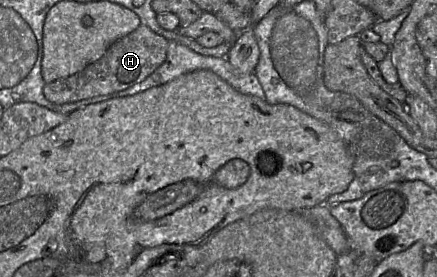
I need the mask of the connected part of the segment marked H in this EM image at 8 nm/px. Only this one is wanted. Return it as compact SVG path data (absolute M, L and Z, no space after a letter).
M141 24L130 34L115 41L112 45L110 45L108 50L100 59L89 64L82 71L68 77L46 83L44 86L44 95L53 103L65 104L128 89L144 81L165 61L167 57L168 46L169 41L165 37L155 33L149 27Z

